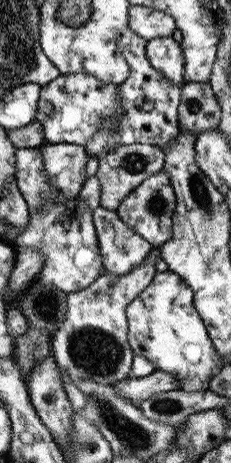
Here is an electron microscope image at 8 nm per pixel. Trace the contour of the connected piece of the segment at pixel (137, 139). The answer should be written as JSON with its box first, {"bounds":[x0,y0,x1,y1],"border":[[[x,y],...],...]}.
{"bounds":[86,26,181,157],"border":[[[130,26],[120,35],[119,47],[125,53],[126,61],[130,64],[131,75],[123,84],[119,84],[119,102],[123,106],[121,123],[111,123],[109,119],[103,121],[103,127],[89,139],[86,151],[91,157],[101,157],[112,153],[117,147],[132,144],[148,144],[159,146],[166,150],[171,143],[175,143],[181,131],[178,125],[178,108],[180,105],[180,87],[173,87],[167,78],[159,73],[147,59],[147,40],[137,35]]]}

